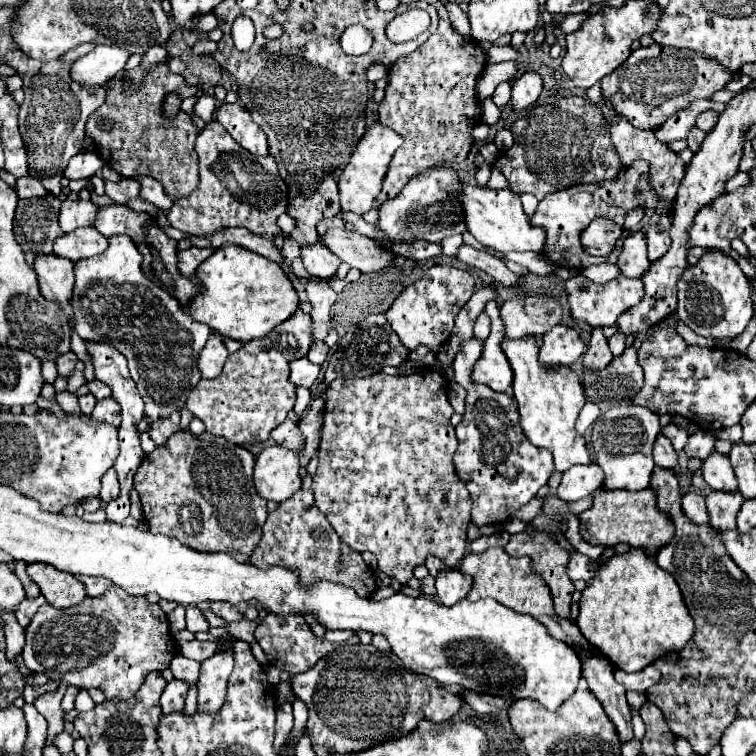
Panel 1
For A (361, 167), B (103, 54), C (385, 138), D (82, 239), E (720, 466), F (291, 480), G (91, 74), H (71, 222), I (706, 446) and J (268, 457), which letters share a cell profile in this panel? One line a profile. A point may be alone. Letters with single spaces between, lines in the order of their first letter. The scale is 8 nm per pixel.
A C
B G
D
E
F J
H
I

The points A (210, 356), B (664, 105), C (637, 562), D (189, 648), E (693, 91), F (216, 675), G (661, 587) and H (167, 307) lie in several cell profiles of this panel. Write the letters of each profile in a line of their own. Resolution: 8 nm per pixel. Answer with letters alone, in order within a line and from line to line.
A
B E
C G
D
F
H

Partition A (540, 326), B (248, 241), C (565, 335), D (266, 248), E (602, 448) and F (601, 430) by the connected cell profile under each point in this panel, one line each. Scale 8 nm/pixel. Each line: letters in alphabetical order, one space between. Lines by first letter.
A
B D
C
E F

